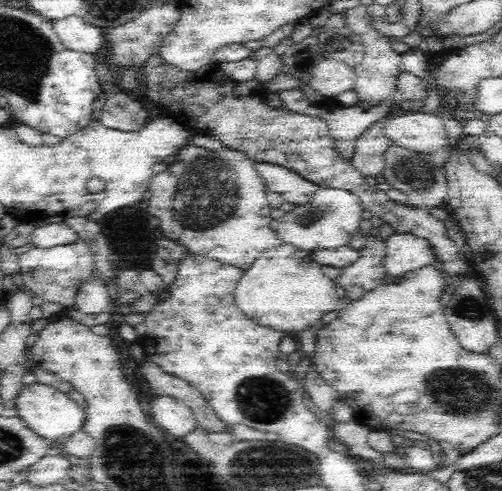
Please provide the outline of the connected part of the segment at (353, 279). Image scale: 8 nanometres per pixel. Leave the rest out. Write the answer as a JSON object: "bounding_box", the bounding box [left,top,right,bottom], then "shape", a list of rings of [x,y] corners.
{"bounding_box":[337,236,387,302],"shape":[[[370,236],[366,239],[364,248],[359,250],[360,258],[356,263],[342,270],[337,284],[344,290],[346,302],[358,300],[366,292],[384,285],[387,276],[383,265],[386,252],[386,243],[381,239]]]}

